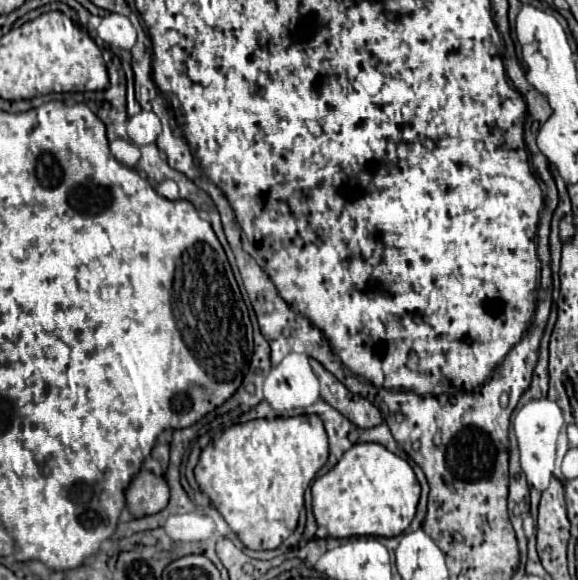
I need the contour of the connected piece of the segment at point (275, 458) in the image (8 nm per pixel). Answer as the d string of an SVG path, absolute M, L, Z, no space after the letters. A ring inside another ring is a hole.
M292 416L272 420L250 420L234 424L222 432L220 438L212 440L200 454L194 468L198 486L208 494L216 510L224 516L230 530L250 550L274 550L278 548L296 528L300 510L304 508L304 490L316 476L316 472L328 460L328 438L318 416Z

